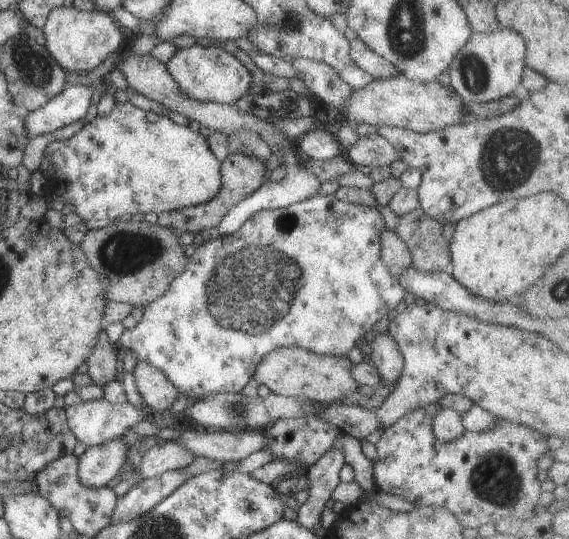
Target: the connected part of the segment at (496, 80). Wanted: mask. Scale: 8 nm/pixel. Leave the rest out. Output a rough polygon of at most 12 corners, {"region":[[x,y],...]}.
{"region":[[472,33],[448,67],[463,103],[521,91],[524,37]]}

